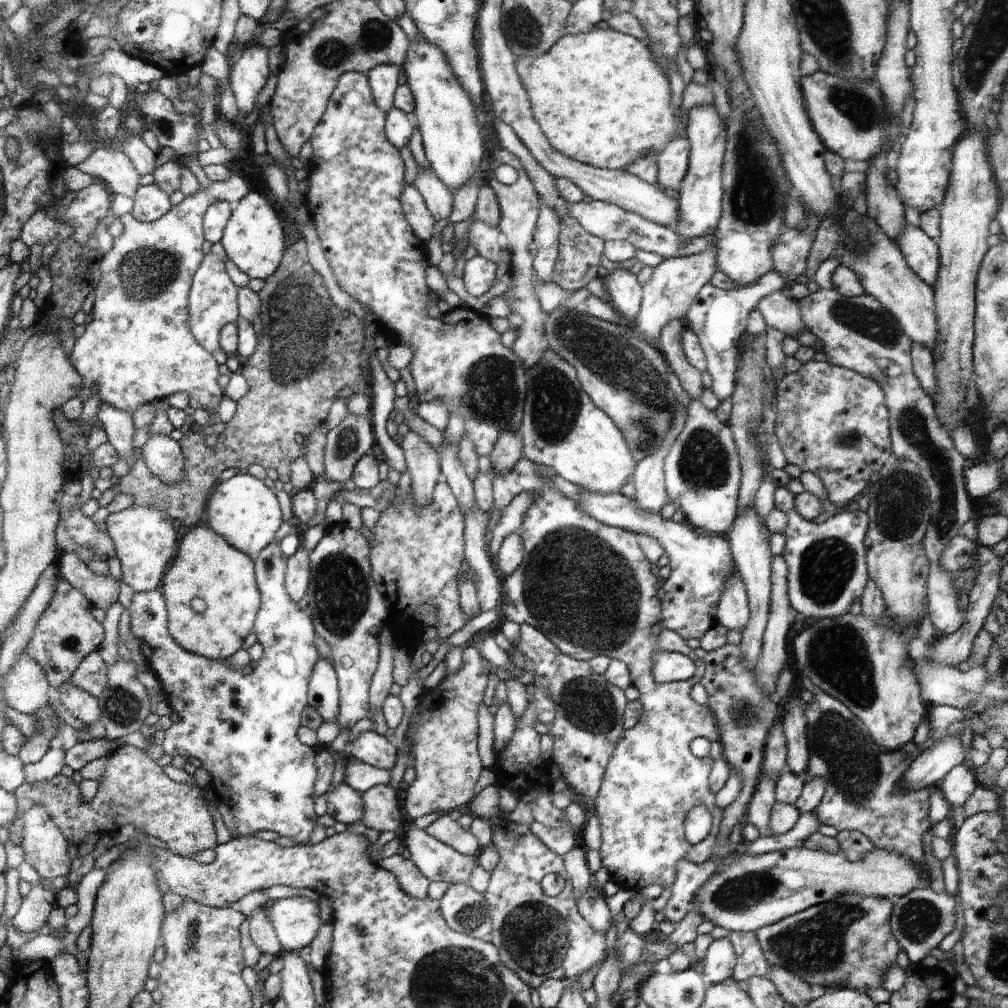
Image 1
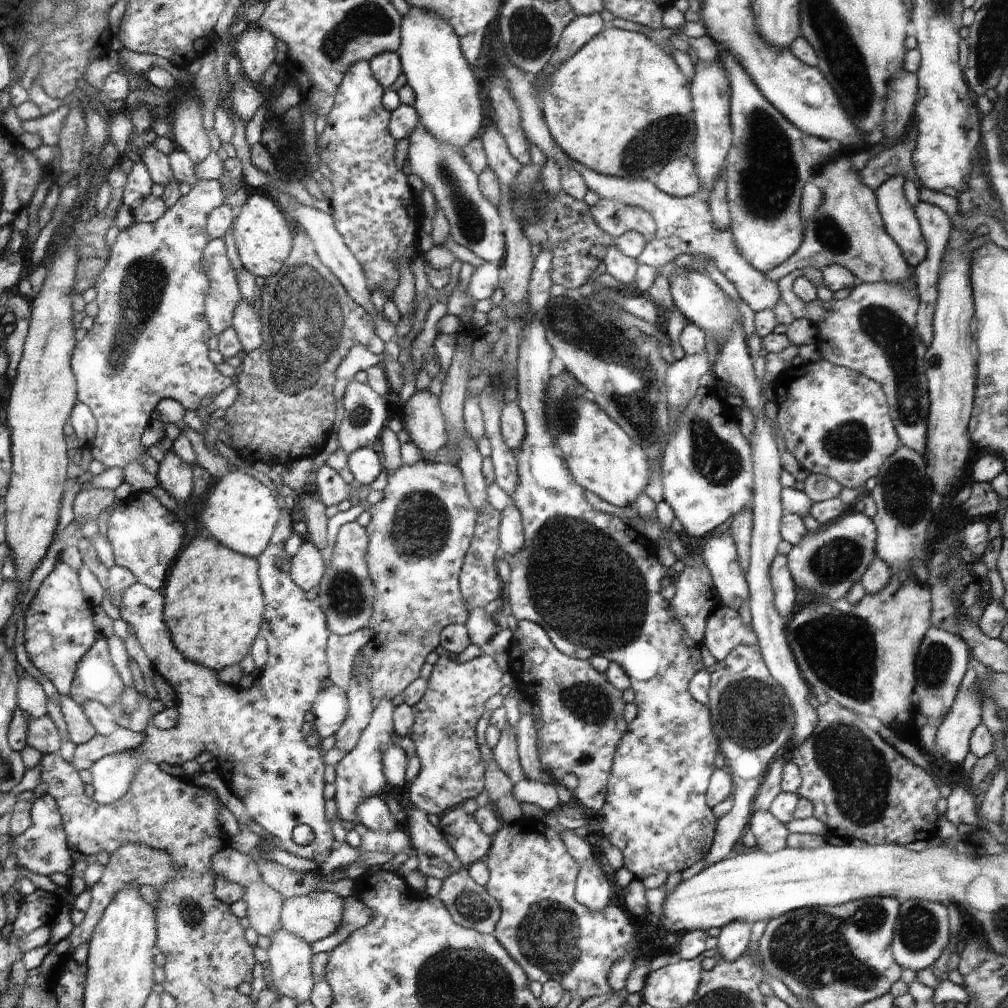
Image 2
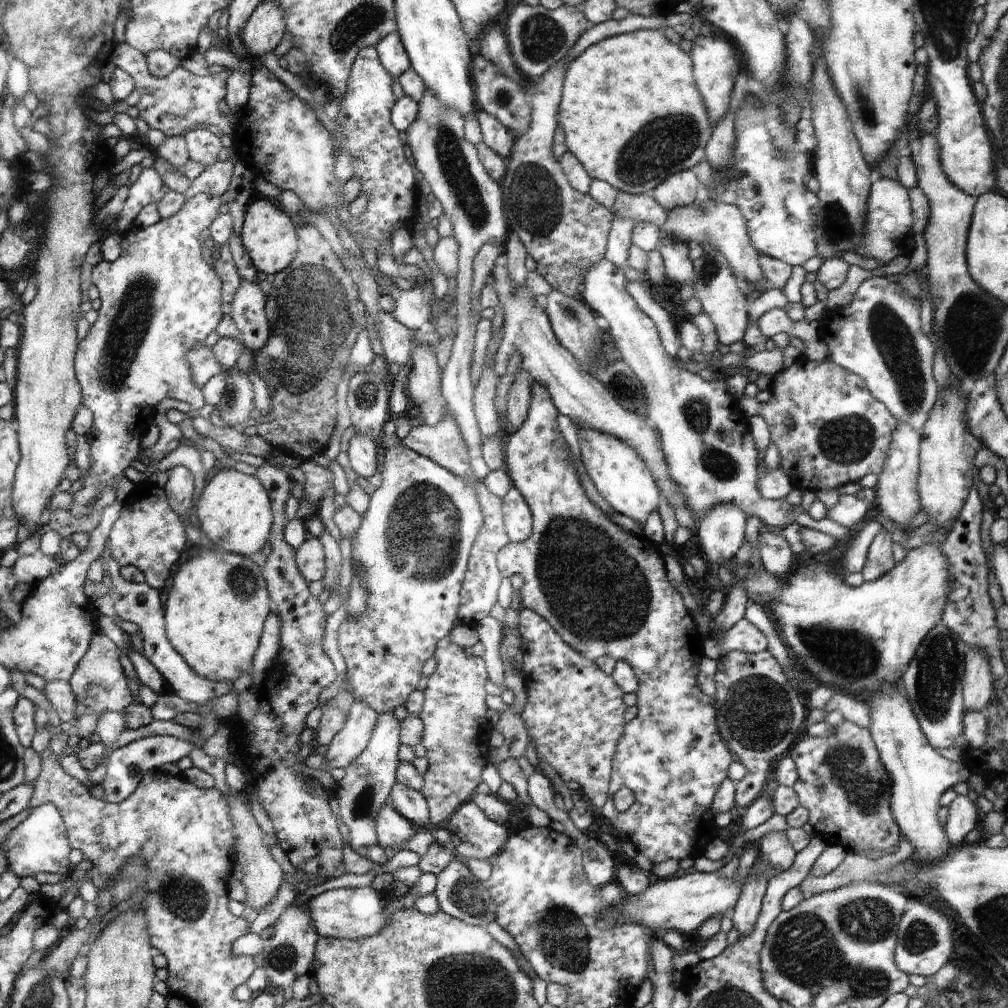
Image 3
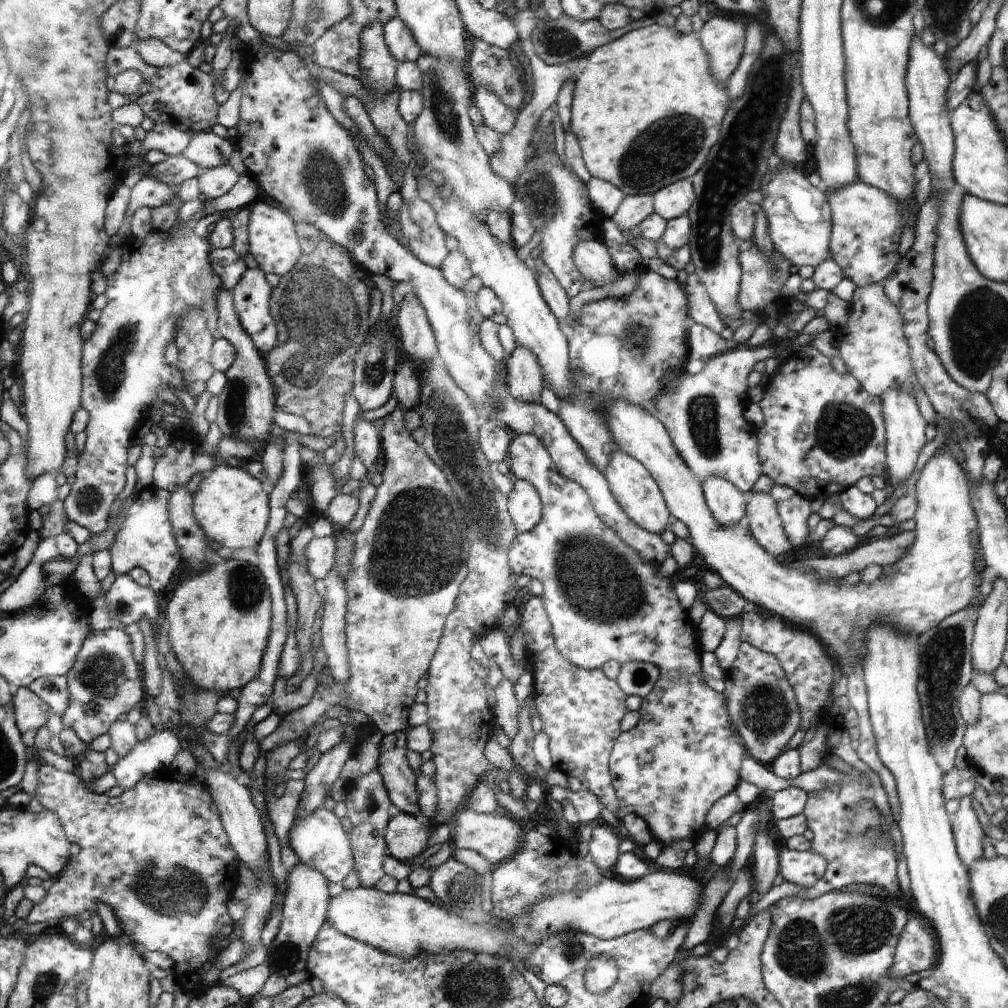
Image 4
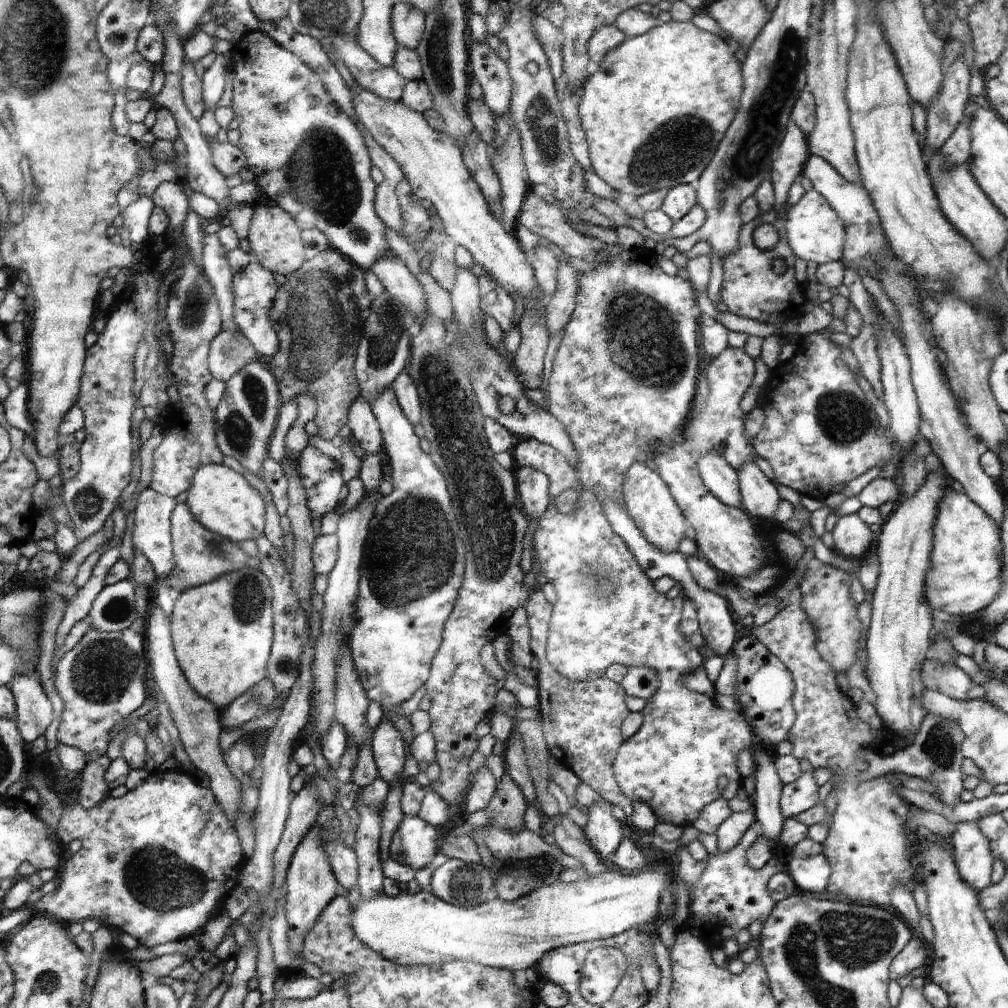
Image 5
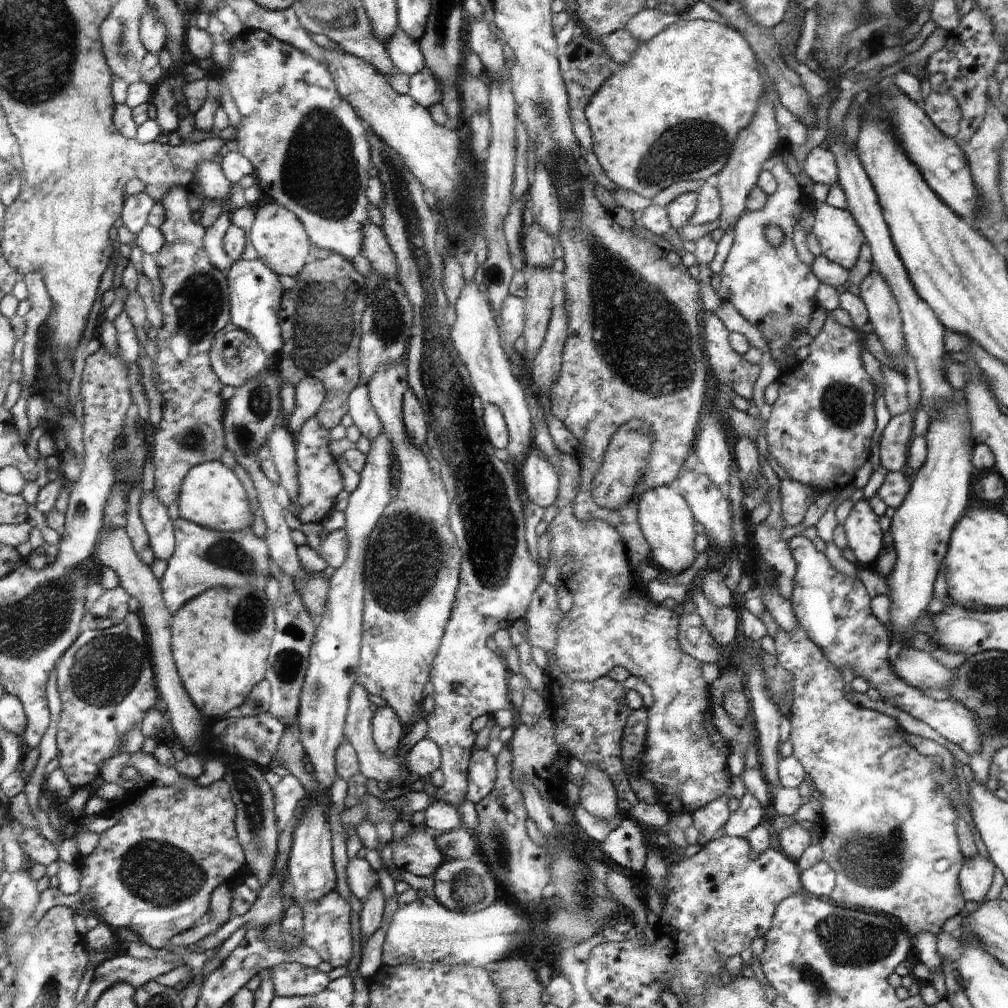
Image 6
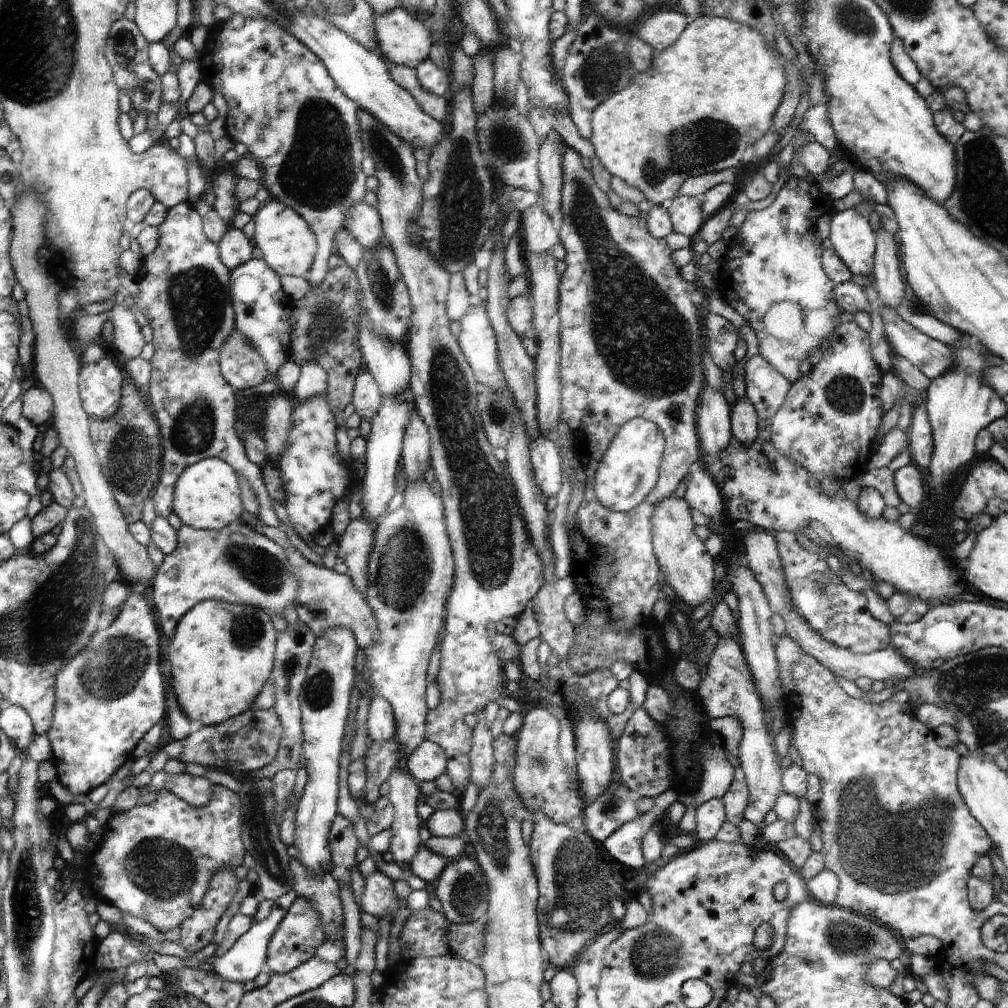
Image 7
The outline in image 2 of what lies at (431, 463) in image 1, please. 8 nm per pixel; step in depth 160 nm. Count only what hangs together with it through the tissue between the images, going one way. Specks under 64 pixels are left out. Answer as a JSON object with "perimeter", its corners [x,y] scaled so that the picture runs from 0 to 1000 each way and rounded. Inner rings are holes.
{"perimeter":[[[426,387],[413,388],[400,402],[400,425],[423,450],[431,450],[444,437],[442,418],[438,406],[437,394]]]}

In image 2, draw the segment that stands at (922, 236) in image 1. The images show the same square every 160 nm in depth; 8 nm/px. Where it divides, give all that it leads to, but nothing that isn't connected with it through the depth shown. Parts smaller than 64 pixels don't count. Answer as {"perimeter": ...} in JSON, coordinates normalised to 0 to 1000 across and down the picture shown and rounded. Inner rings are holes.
{"perimeter":[[[889,174],[874,183],[868,193],[881,232],[897,250],[901,262],[910,264],[920,254],[920,242],[913,236],[913,225],[906,204],[897,196],[897,176]]]}

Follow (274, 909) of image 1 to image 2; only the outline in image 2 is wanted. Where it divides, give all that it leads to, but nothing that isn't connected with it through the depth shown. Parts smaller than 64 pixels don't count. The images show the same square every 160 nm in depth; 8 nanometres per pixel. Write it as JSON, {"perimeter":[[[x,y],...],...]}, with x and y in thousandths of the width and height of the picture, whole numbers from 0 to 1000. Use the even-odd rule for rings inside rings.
{"perimeter":[[[312,884],[281,895],[278,918],[306,936],[335,923],[341,905],[341,892],[328,884]]]}

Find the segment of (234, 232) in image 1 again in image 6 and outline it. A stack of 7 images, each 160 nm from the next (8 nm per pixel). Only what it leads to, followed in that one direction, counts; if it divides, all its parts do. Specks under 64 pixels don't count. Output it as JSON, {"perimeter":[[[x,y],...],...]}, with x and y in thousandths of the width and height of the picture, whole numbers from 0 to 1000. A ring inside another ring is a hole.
{"perimeter":[[[272,198],[261,201],[260,203],[254,203],[253,215],[248,228],[248,238],[257,251],[257,257],[262,262],[267,263],[274,271],[295,275],[301,268],[302,262],[304,262],[304,252],[308,248],[308,234],[304,234],[304,227],[301,225],[301,221],[297,218],[297,215],[293,213],[289,208],[282,206],[281,203],[274,201]]]}

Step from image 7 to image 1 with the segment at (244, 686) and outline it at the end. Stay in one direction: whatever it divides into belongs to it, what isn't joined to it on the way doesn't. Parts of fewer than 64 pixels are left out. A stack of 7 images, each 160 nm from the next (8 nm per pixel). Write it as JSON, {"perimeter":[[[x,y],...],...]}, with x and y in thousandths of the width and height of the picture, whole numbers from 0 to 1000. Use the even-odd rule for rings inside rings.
{"perimeter":[[[193,522],[178,538],[177,550],[172,554],[169,563],[160,573],[159,586],[165,593],[167,615],[166,622],[170,631],[187,647],[206,652],[207,654],[226,655],[235,645],[240,644],[242,633],[250,627],[254,607],[260,601],[260,589],[256,576],[252,575],[252,558],[227,541],[214,527],[204,522]],[[200,593],[204,604],[193,607],[188,595]]]}

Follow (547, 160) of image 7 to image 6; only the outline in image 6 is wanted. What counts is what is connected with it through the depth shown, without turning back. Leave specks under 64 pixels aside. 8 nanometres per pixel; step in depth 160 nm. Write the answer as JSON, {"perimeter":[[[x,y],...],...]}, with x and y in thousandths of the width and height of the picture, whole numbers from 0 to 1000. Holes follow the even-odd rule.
{"perimeter":[[[540,162],[533,163],[530,182],[527,183],[523,191],[528,197],[529,218],[553,237],[558,226],[556,201],[545,169]]]}

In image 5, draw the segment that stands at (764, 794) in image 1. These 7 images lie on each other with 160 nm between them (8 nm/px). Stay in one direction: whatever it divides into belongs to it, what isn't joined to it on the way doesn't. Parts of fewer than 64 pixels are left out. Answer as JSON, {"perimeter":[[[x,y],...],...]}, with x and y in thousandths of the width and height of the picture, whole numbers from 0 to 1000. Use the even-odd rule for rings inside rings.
{"perimeter":[[[783,847],[782,868],[786,870],[790,881],[796,884],[816,885],[824,868],[824,859],[816,847],[800,851]]]}

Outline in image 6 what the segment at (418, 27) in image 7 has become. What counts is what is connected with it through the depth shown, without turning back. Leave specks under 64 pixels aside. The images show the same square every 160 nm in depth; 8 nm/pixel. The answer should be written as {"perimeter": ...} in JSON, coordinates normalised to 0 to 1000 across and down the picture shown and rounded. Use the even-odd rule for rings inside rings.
{"perimeter":[[[399,29],[382,47],[387,60],[397,72],[409,75],[423,66],[416,40],[406,37]]]}

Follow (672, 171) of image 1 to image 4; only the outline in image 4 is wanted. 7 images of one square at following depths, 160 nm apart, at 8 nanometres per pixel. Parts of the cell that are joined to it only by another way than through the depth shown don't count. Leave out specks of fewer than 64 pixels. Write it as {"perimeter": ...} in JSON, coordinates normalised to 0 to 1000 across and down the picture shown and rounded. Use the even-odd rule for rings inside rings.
{"perimeter":[[[683,178],[665,182],[648,192],[650,210],[662,219],[681,213],[688,200],[689,186]]]}

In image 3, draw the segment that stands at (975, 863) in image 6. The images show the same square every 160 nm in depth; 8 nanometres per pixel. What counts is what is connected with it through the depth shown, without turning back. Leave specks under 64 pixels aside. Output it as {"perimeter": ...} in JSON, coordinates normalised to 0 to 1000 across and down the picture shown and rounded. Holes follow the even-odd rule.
{"perimeter":[[[952,788],[946,791],[941,800],[941,808],[936,820],[939,824],[944,841],[950,841],[954,839],[954,835],[958,835],[956,829],[968,821],[970,804],[958,790]]]}

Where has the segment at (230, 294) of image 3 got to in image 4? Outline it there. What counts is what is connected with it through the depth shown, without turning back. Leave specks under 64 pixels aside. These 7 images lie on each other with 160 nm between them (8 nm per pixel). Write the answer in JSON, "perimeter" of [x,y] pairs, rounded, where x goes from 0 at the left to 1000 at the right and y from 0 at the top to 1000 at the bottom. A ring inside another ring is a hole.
{"perimeter":[[[230,245],[210,247],[209,259],[212,272],[216,273],[221,283],[228,288],[237,281],[242,269],[247,265],[244,258]]]}

